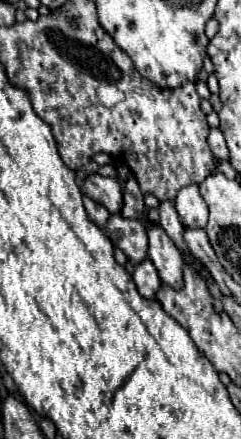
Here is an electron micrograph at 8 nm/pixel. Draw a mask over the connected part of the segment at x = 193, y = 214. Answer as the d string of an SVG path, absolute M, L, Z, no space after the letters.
M191 183L191 185L183 187L177 193L175 207L177 207L181 223L185 227L203 229L207 225L207 205L205 205L205 199L199 193L199 185L197 183Z

